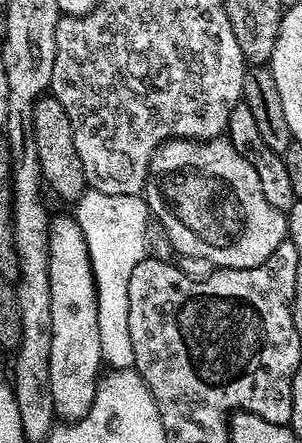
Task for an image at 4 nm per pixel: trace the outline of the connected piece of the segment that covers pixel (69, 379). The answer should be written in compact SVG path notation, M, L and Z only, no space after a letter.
M54 216L49 222L49 286L51 287L51 395L58 418L72 423L87 415L95 399L97 383L103 373L99 347L99 315L97 314L97 287L87 239L79 227L76 216Z

